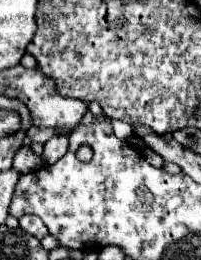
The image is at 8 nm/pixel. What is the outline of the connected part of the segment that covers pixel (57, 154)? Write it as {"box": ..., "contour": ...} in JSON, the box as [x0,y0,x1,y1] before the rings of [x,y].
{"box":[43,135,69,163],"contour":[[[53,135],[47,143],[45,143],[45,149],[43,149],[43,161],[45,163],[55,163],[57,159],[61,159],[65,155],[69,147],[69,139],[65,135]]]}

